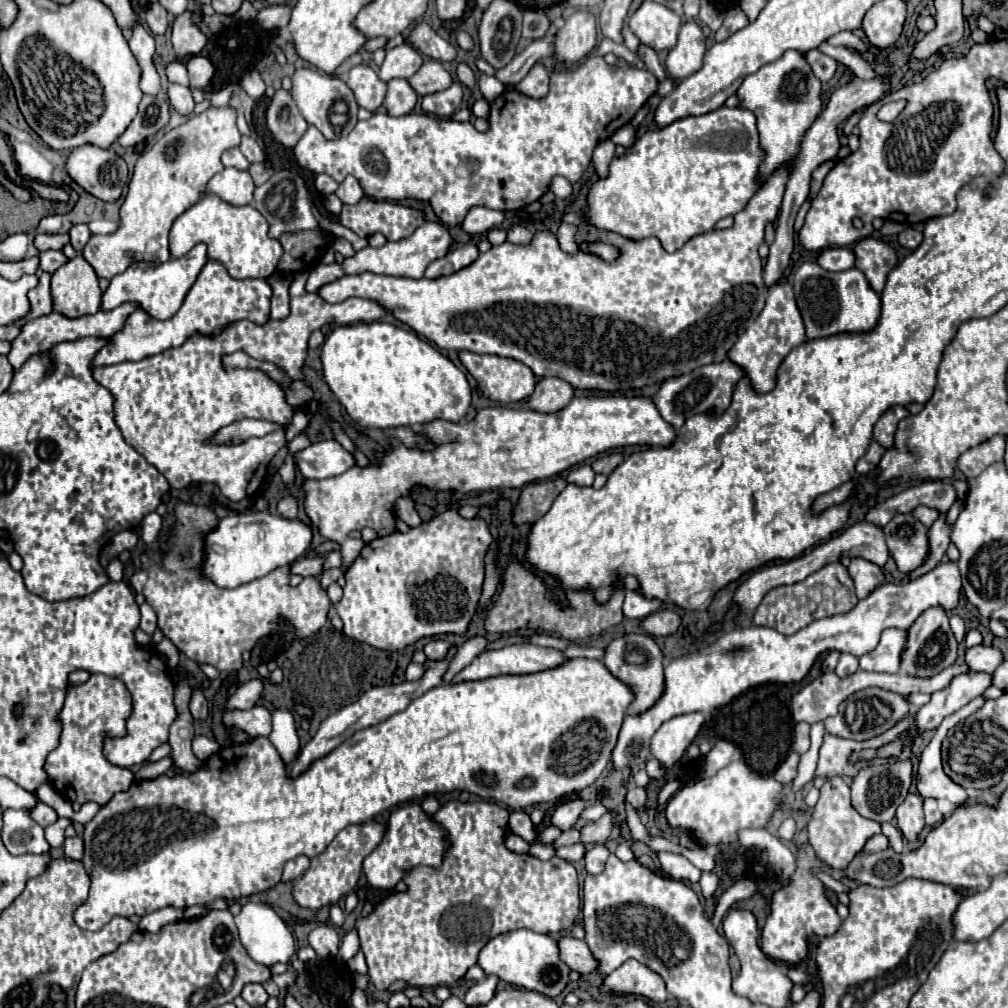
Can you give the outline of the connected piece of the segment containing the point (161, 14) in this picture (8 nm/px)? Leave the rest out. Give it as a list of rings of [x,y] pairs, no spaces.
[[[152,3],[150,9],[146,11],[146,25],[152,35],[164,35],[170,25],[168,11],[160,3]]]

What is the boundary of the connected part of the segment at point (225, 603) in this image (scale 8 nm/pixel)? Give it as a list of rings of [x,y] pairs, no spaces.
[[[180,503],[174,509],[176,513],[176,527],[172,535],[168,537],[170,551],[166,555],[156,555],[152,551],[146,551],[140,559],[142,565],[134,575],[130,577],[130,587],[146,597],[146,603],[156,611],[158,617],[158,629],[164,633],[166,639],[170,639],[186,657],[194,659],[196,663],[210,663],[218,671],[238,671],[242,667],[242,653],[254,647],[254,643],[274,631],[280,617],[286,617],[296,627],[298,637],[308,637],[310,633],[316,633],[324,623],[330,607],[330,599],[326,591],[320,589],[320,583],[314,577],[302,579],[298,587],[290,587],[288,579],[288,567],[278,567],[270,575],[250,581],[246,585],[234,587],[234,589],[220,589],[214,583],[200,577],[200,561],[202,561],[202,537],[216,527],[218,517],[214,511],[206,505],[188,505]]]

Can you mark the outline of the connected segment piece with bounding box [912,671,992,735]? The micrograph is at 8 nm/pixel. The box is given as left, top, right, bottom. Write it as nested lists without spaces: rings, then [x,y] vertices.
[[[970,673],[970,675],[956,675],[948,687],[942,691],[932,693],[930,703],[926,703],[916,713],[916,727],[912,733],[924,733],[930,729],[936,729],[944,717],[952,715],[966,703],[970,703],[974,697],[982,695],[982,691],[992,685],[992,673]]]

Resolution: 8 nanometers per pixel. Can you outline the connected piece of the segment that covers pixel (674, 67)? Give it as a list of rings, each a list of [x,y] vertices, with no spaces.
[[[686,21],[680,27],[678,33],[678,43],[674,49],[670,49],[666,57],[666,84],[660,84],[656,94],[665,97],[673,91],[674,82],[677,79],[684,79],[698,71],[704,63],[704,53],[706,53],[706,39],[696,21]]]

